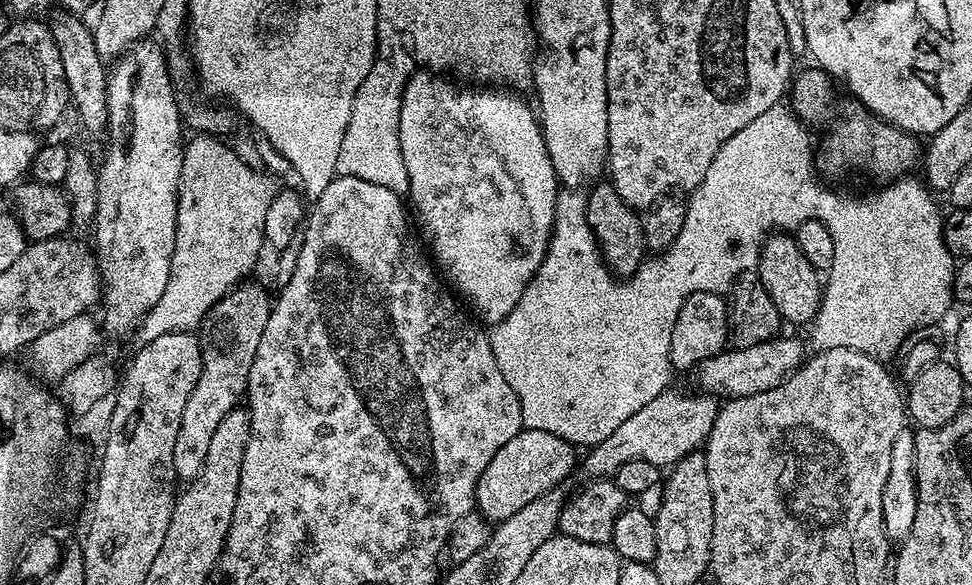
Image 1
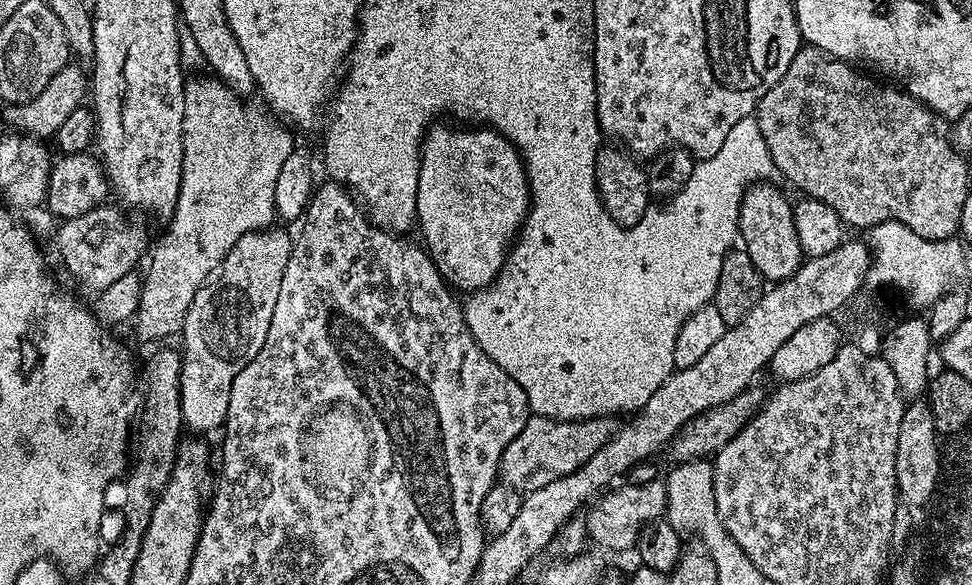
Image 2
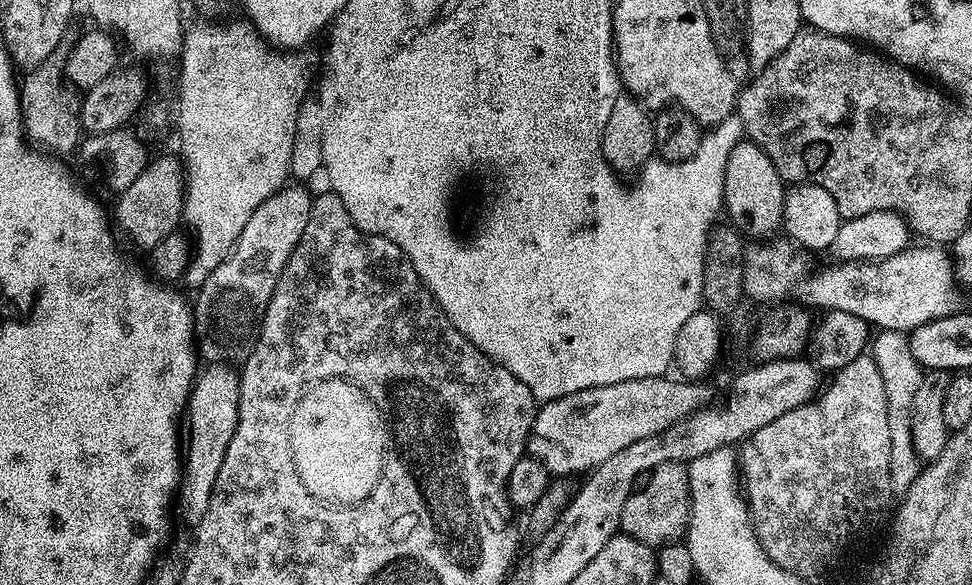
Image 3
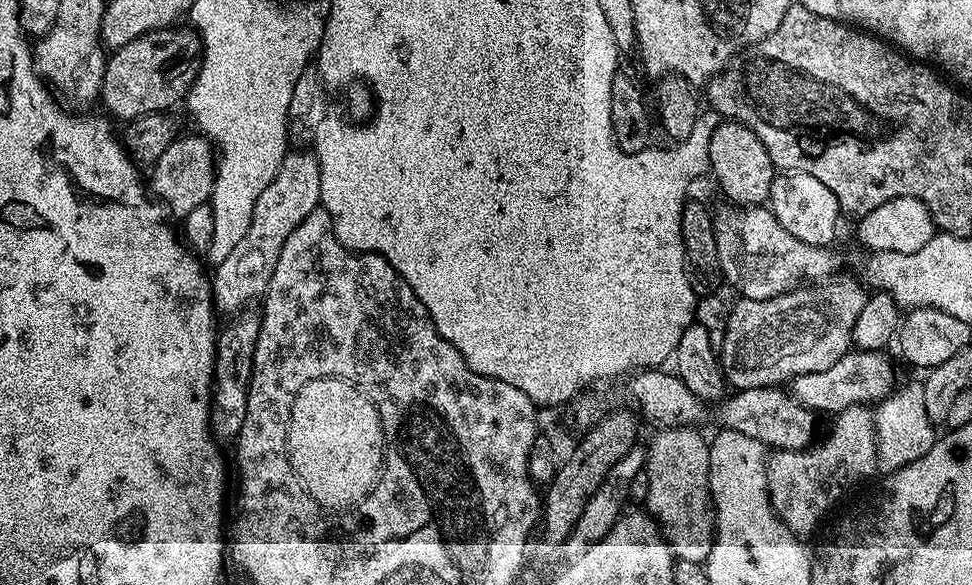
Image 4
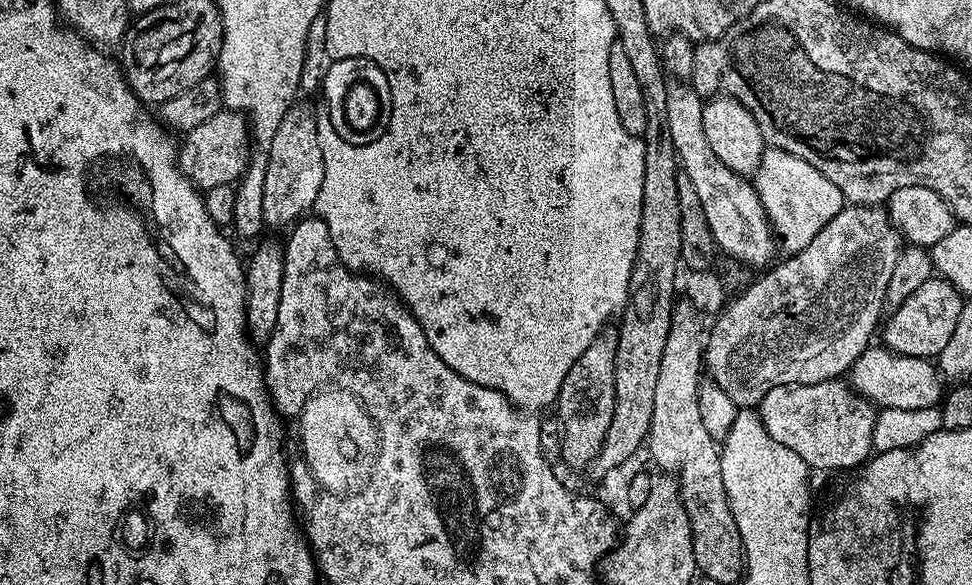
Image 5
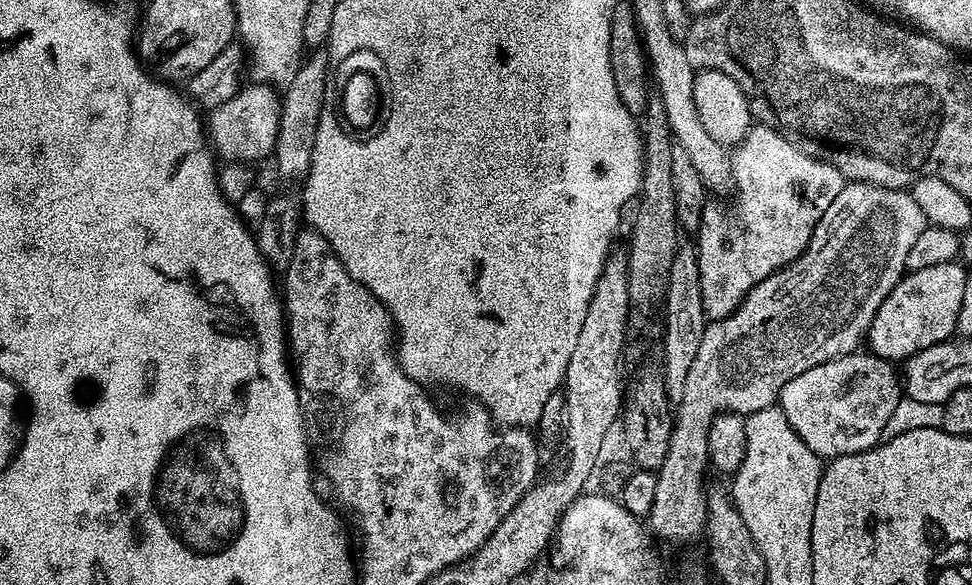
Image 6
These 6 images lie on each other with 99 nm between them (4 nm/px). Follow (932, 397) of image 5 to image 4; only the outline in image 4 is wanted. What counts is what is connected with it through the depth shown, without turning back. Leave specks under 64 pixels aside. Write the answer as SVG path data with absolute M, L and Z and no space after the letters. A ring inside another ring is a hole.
M849 350L845 356L838 358L838 362L834 362L834 366L826 366L826 370L793 377L790 381L791 395L799 404L806 405L818 414L835 414L854 404L875 406L887 398L897 383L896 372L892 369L892 360L888 354L884 350Z

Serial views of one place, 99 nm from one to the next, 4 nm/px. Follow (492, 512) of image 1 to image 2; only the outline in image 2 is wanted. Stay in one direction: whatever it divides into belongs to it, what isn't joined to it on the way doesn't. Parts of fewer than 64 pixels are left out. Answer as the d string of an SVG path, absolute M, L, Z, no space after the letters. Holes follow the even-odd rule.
M529 415L526 426L506 446L500 459L499 479L517 488L521 494L527 494L554 482L554 478L562 478L578 466L590 462L594 454L612 437L613 421L608 418L595 420L551 420L545 416Z

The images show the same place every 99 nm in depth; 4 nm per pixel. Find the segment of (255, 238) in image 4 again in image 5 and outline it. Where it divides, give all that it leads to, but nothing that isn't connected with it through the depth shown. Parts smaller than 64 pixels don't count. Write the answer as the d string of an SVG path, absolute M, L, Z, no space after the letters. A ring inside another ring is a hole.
M293 103L286 110L282 122L278 122L278 131L266 146L268 156L264 160L266 178L262 186L262 214L269 229L287 229L293 222L311 213L318 198L318 190L322 188L324 163L316 125L317 113L300 103Z

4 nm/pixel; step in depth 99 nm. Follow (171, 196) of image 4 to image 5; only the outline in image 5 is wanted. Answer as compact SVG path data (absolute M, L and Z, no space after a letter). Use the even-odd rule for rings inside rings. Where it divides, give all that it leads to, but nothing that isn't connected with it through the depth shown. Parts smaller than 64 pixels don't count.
M221 110L214 114L214 118L206 118L202 126L194 126L194 130L190 130L183 140L178 148L180 169L184 171L184 177L200 190L235 185L254 156L249 123L241 113L231 110Z

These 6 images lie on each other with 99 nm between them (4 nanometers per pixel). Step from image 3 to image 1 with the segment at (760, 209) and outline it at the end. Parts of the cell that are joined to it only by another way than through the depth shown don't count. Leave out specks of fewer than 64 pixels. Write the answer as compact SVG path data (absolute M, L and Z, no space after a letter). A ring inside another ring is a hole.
M772 234L764 241L760 249L758 275L766 294L770 294L770 302L778 310L781 321L792 324L811 325L815 321L820 308L822 295L822 278L818 269L811 264L796 245L795 235Z

